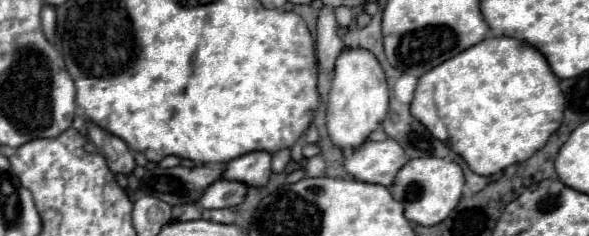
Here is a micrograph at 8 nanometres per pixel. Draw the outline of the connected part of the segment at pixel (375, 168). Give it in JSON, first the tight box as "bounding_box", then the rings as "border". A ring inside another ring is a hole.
{"bounding_box":[343,139,407,187],"border":[[[395,139],[365,141],[361,147],[351,149],[343,157],[343,167],[357,181],[377,183],[389,187],[397,169],[407,163],[403,147]]]}

